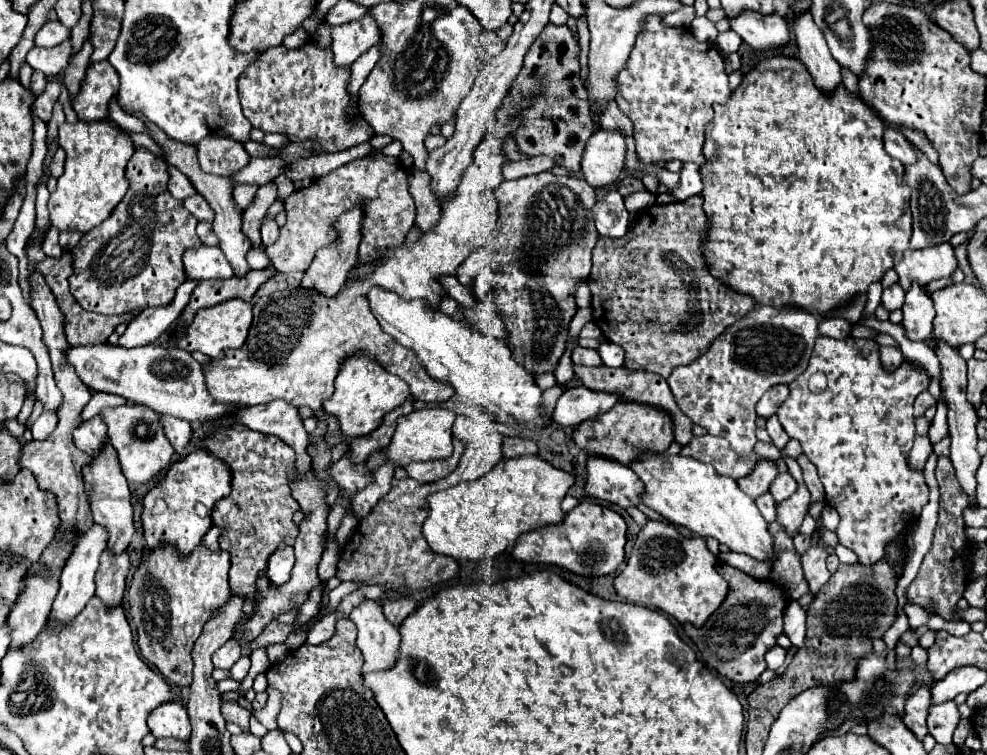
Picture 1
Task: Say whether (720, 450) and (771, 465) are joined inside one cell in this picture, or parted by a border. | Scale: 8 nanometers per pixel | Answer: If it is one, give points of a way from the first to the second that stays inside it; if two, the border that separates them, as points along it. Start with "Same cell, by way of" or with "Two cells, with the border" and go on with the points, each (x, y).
Two cells, with the border (737, 481), (747, 476), (747, 474), (750, 474), (753, 471), (755, 464), (761, 458)

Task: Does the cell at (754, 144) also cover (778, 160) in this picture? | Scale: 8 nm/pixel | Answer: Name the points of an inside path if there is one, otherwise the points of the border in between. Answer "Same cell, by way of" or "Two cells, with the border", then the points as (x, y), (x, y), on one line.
Same cell, by way of (766, 144)

